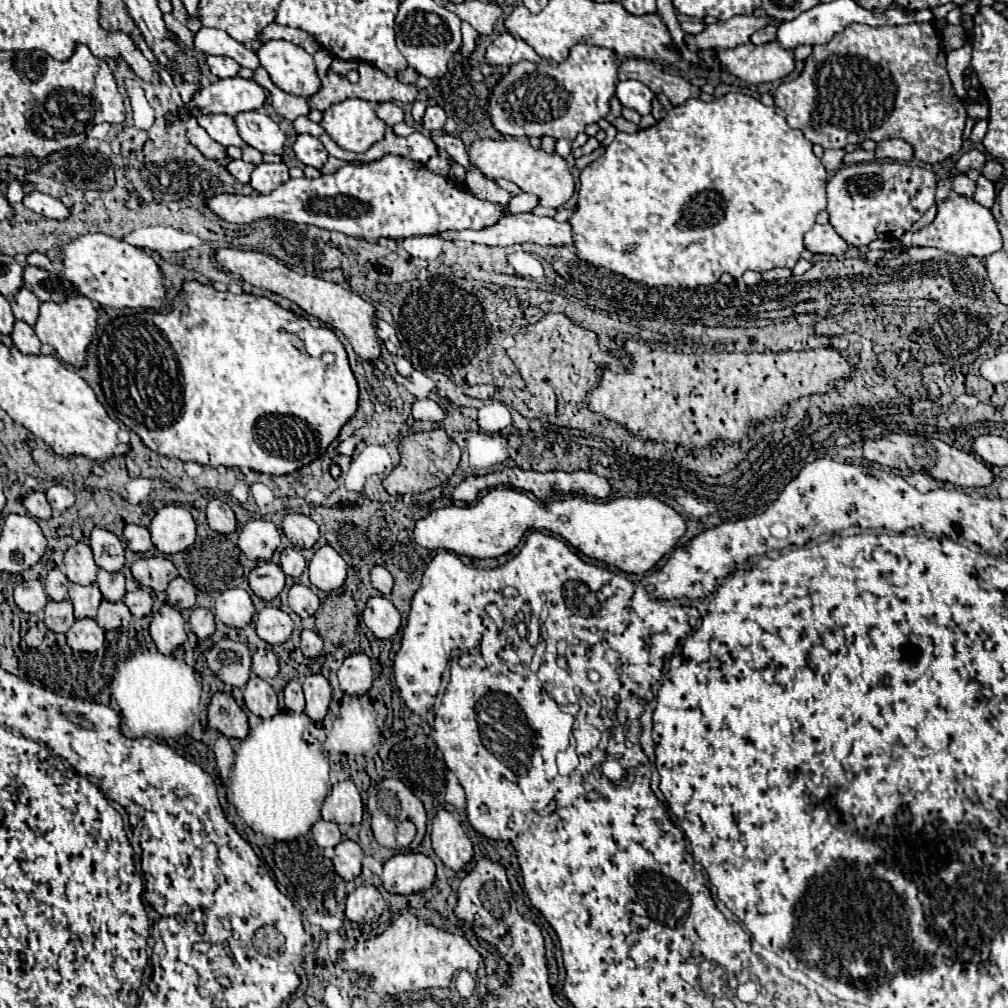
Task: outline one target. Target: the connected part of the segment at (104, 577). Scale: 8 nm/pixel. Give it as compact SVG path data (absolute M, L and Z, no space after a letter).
M98 571L98 579L96 579L100 591L102 591L102 597L108 599L108 601L122 601L124 597L124 575L118 571L118 573L108 573L108 571Z

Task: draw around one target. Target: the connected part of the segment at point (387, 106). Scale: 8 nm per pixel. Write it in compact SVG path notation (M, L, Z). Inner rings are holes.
M380 103L376 107L376 115L388 125L388 127L394 127L396 123L404 121L404 111L402 107L398 107L396 103Z

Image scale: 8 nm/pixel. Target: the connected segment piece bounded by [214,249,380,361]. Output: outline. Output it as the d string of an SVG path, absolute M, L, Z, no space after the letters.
M218 249L214 253L214 261L220 267L224 267L226 271L230 271L232 275L236 275L238 279L242 279L244 283L250 283L254 287L278 293L278 295L290 299L292 303L296 303L298 307L302 307L308 315L314 315L322 323L330 325L332 329L338 329L340 333L344 333L344 337L350 341L350 345L354 347L354 351L362 359L372 361L372 359L380 357L380 343L376 339L376 327L372 323L376 311L374 311L374 307L368 301L364 301L352 289L340 287L340 285L336 285L332 281L324 281L322 277L298 275L296 271L288 269L286 265L282 265L276 257L272 257L268 253L260 253L260 251Z

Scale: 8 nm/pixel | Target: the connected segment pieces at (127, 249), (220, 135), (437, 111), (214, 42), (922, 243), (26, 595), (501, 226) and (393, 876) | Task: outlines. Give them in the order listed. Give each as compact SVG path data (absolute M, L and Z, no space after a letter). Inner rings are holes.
M104 233L80 235L62 249L64 275L82 295L100 303L102 307L130 307L130 309L162 309L164 307L164 277L142 249L128 245Z
M192 113L192 117L198 121L200 127L204 127L208 131L208 135L218 141L220 145L236 145L236 147L246 147L246 143L240 139L234 119L230 115L218 115L218 113L208 113L208 115L196 115Z
M430 105L424 113L424 119L422 119L422 125L426 131L442 131L444 127L444 121L446 121L446 113L442 107L438 105Z
M200 27L200 31L196 33L196 39L194 39L194 49L196 51L202 51L206 55L232 57L242 67L248 67L252 71L260 67L260 61L258 61L256 53L248 51L242 43L236 43L228 33L220 31L220 29Z
M954 195L954 199L946 199L944 203L940 203L936 219L920 231L906 231L900 237L900 243L904 243L906 247L936 247L960 257L988 257L996 251L1002 251L998 219L992 215L992 211L982 207L974 199L966 199L960 195Z
M38 579L18 583L14 589L14 599L16 599L16 605L26 613L38 613L48 603L48 595L44 593L44 587Z
M516 213L510 215L508 219L500 219L500 223L496 223L496 227L486 227L484 231L446 231L444 235L446 239L464 239L464 241L472 241L472 243L482 243L482 245L514 245L514 243L538 243L538 245L574 245L574 237L572 237L572 227L568 221L560 223L554 217L538 217L534 213Z
M396 853L384 863L380 875L384 887L390 893L416 893L428 889L434 883L434 861L422 853Z

